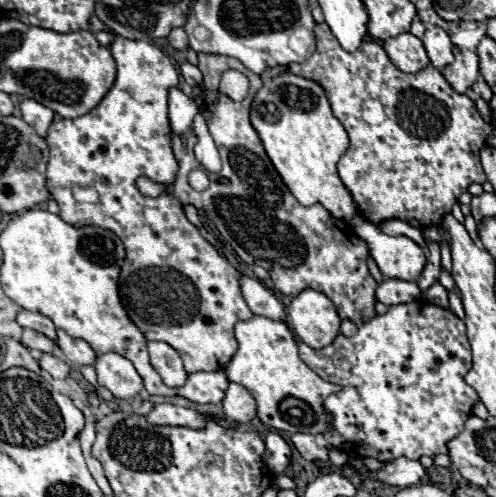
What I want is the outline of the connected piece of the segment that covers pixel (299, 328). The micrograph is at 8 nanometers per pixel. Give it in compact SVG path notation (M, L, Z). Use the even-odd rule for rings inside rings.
M303 290L287 308L287 318L297 338L311 348L325 348L339 334L341 318L335 304L321 292Z

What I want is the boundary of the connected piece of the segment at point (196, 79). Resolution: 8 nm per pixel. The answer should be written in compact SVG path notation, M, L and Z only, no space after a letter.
M189 62L181 64L181 74L183 74L183 78L185 78L185 82L187 82L189 86L201 86L201 84L203 84L203 74L201 74L201 70L199 70L197 66L189 64Z

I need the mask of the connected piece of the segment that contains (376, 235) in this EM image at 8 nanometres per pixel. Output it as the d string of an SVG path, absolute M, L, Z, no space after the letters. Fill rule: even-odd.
M360 214L351 220L351 226L355 234L367 242L369 254L385 276L413 282L419 278L425 266L425 254L419 244L407 236L387 236L378 225L367 222Z

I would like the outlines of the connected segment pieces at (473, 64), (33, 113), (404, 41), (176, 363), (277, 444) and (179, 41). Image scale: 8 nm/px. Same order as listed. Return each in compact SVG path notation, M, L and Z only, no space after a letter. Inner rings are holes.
M453 48L455 62L443 68L443 76L451 88L459 94L465 94L479 78L479 56L465 48Z
M21 100L23 120L41 136L47 138L47 128L53 120L53 112L35 100Z
M403 32L397 38L385 40L383 48L389 56L389 60L401 70L401 72L419 72L425 66L429 66L427 52L423 48L423 42L413 36L411 32Z
M147 342L147 350L151 366L157 370L157 374L167 386L177 388L185 384L187 372L183 368L183 362L167 342Z
M265 432L263 442L265 442L265 454L263 454L265 464L275 474L283 474L285 468L289 466L289 460L291 460L291 448L289 448L289 444L277 432Z
M175 28L169 36L167 36L169 44L175 48L175 50L187 50L189 48L189 38L187 38L187 32L183 28Z

